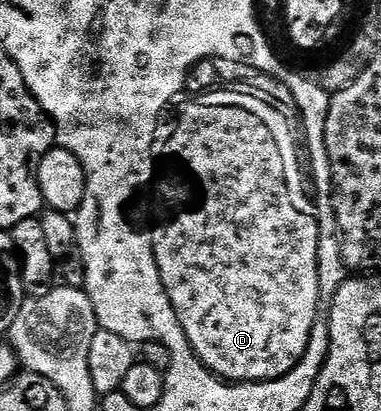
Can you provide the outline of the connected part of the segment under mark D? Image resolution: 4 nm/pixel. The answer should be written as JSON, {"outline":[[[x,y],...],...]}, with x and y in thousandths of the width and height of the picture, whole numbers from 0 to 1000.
{"outline":[[[538,219],[530,234],[509,238],[499,253],[486,253],[475,263],[475,275],[465,282],[465,314],[444,336],[444,353],[433,360],[433,414],[420,416],[417,431],[407,443],[412,457],[412,487],[423,494],[423,528],[412,535],[412,557],[399,557],[402,616],[407,637],[417,647],[423,684],[433,698],[438,725],[449,725],[449,745],[491,813],[499,842],[507,844],[507,859],[535,881],[538,893],[559,908],[562,915],[580,917],[593,929],[672,929],[680,925],[730,925],[735,915],[751,915],[764,898],[795,871],[795,861],[811,839],[816,803],[827,793],[827,764],[837,745],[837,657],[832,655],[832,611],[837,608],[837,538],[832,535],[832,511],[824,489],[811,489],[811,477],[801,470],[801,448],[790,440],[790,399],[780,392],[782,343],[764,336],[761,321],[753,319],[753,297],[743,297],[732,268],[711,268],[706,246],[659,229],[596,229],[577,219]]]}

